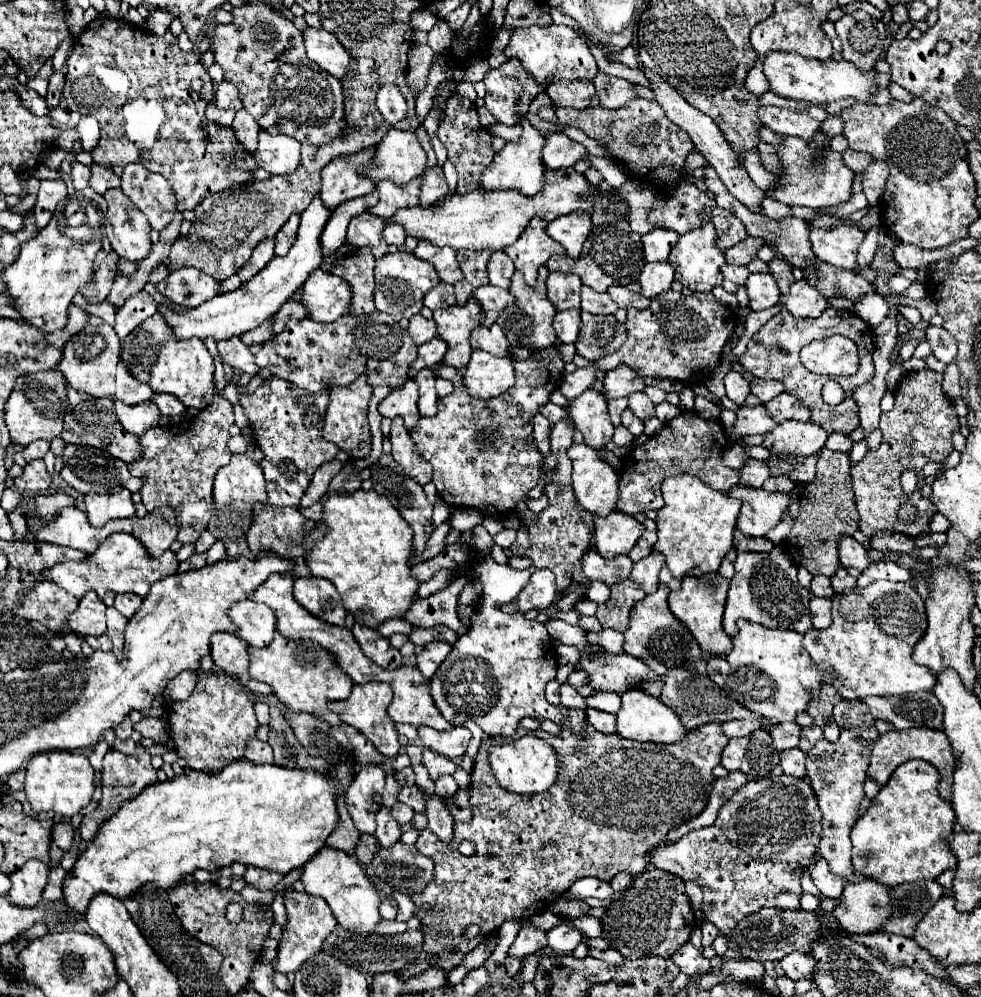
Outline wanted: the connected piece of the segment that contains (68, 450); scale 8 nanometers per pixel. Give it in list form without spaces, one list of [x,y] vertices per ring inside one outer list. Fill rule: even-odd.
[[[67,444],[65,446],[65,460],[67,460],[67,472],[61,472],[61,478],[71,484],[75,490],[79,490],[81,494],[87,492],[101,492],[101,494],[113,494],[119,490],[129,490],[129,492],[139,492],[143,482],[135,476],[129,474],[129,468],[125,462],[113,458],[111,454],[105,454],[105,450],[97,450],[97,448],[87,448],[87,446],[73,446]]]

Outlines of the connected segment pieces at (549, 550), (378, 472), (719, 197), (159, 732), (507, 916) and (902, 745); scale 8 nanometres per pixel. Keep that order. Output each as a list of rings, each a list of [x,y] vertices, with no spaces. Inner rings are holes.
[[[571,418],[561,420],[553,426],[549,444],[551,444],[551,456],[555,456],[557,466],[555,466],[553,478],[545,486],[545,496],[549,498],[549,504],[543,512],[537,514],[535,522],[521,522],[521,528],[517,530],[517,540],[509,546],[509,550],[513,554],[527,554],[533,560],[535,568],[549,568],[557,578],[559,596],[575,594],[577,600],[587,600],[587,590],[591,582],[589,578],[585,578],[581,570],[581,560],[583,560],[583,554],[591,546],[591,528],[581,518],[575,496],[573,496],[573,488],[569,486],[571,466],[569,466],[567,448],[571,446],[571,436],[573,436]]]
[[[385,454],[379,458],[377,464],[371,466],[371,480],[373,480],[373,490],[387,496],[391,500],[391,504],[401,512],[405,522],[413,528],[413,532],[415,532],[415,536],[413,536],[413,556],[421,556],[423,550],[425,550],[427,540],[433,534],[433,528],[431,528],[433,504],[425,498],[423,488],[419,486],[419,482],[413,482],[413,478],[405,476],[401,466],[397,466],[397,462],[391,456],[385,456]]]
[[[707,166],[703,168],[703,172],[707,174],[707,188],[715,194],[715,202],[721,206],[721,208],[727,208],[729,212],[733,212],[747,228],[747,234],[749,236],[755,236],[755,238],[763,238],[767,244],[773,244],[777,248],[777,252],[791,264],[791,266],[802,268],[803,270],[815,270],[815,266],[819,264],[817,257],[814,255],[811,249],[811,243],[809,241],[809,226],[801,220],[801,218],[781,218],[781,220],[771,220],[763,214],[755,214],[751,212],[747,206],[743,206],[729,190],[725,190],[725,186],[721,186],[721,180],[717,178],[717,172]]]
[[[151,716],[141,718],[137,724],[133,724],[133,730],[137,730],[143,738],[151,738],[153,742],[159,742],[159,744],[165,744],[169,740],[167,728],[161,718],[151,718]]]
[[[709,722],[697,730],[689,730],[687,736],[669,746],[657,746],[649,742],[629,742],[619,734],[597,734],[593,726],[587,728],[587,738],[577,738],[567,726],[559,736],[549,736],[537,732],[539,738],[547,740],[559,754],[559,780],[541,794],[509,794],[501,790],[489,774],[487,750],[491,742],[481,742],[475,766],[471,772],[471,782],[465,788],[469,794],[471,820],[455,822],[453,840],[443,844],[429,828],[419,832],[415,848],[429,856],[435,864],[435,878],[425,886],[423,892],[411,892],[409,898],[415,904],[415,916],[419,918],[423,948],[413,964],[395,972],[399,978],[409,980],[423,974],[429,968],[441,968],[449,974],[461,958],[471,952],[479,942],[463,940],[463,928],[477,924],[481,926],[479,936],[487,936],[501,928],[505,920],[529,920],[533,914],[549,910],[553,900],[563,896],[571,884],[579,878],[595,876],[609,882],[619,872],[641,874],[649,858],[649,850],[665,842],[667,832],[679,824],[679,820],[689,820],[697,816],[709,796],[713,784],[713,768],[721,762],[721,750],[727,746],[727,736],[721,730],[719,722]],[[464,840],[475,844],[475,854],[465,858],[457,846]]]
[[[909,728],[909,730],[893,730],[887,732],[879,738],[879,742],[873,748],[873,758],[869,764],[869,776],[877,780],[879,786],[885,786],[885,782],[889,780],[889,776],[893,774],[893,770],[913,758],[925,760],[929,764],[933,764],[939,774],[941,774],[941,782],[939,782],[939,794],[943,800],[951,802],[953,800],[953,772],[957,768],[957,758],[953,758],[953,748],[945,736],[943,730],[931,730],[931,728]]]

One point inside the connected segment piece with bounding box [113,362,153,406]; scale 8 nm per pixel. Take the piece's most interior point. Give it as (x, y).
(129, 391)

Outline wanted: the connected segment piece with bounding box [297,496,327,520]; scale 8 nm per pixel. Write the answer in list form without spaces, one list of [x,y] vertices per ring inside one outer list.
[[[323,496],[319,502],[315,502],[315,504],[313,504],[313,506],[309,506],[309,508],[297,506],[297,510],[299,510],[305,518],[309,518],[309,520],[319,520],[319,518],[321,518],[321,508],[319,508],[319,506],[321,506],[321,502],[323,502],[325,498],[327,498],[327,496]]]

